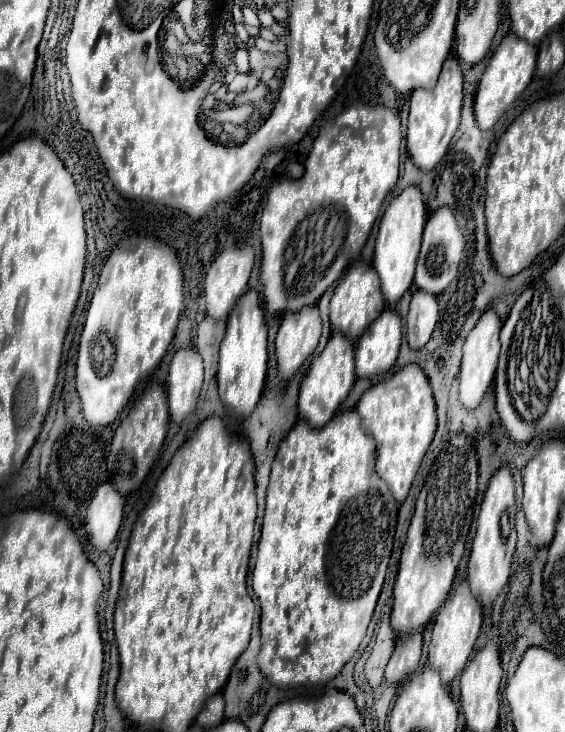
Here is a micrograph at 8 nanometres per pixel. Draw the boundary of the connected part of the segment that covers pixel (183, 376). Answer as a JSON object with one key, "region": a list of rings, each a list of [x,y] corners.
{"region":[[[194,346],[178,350],[170,362],[168,386],[166,386],[170,418],[174,422],[182,422],[196,408],[202,380],[204,380],[204,368],[200,352]]]}

